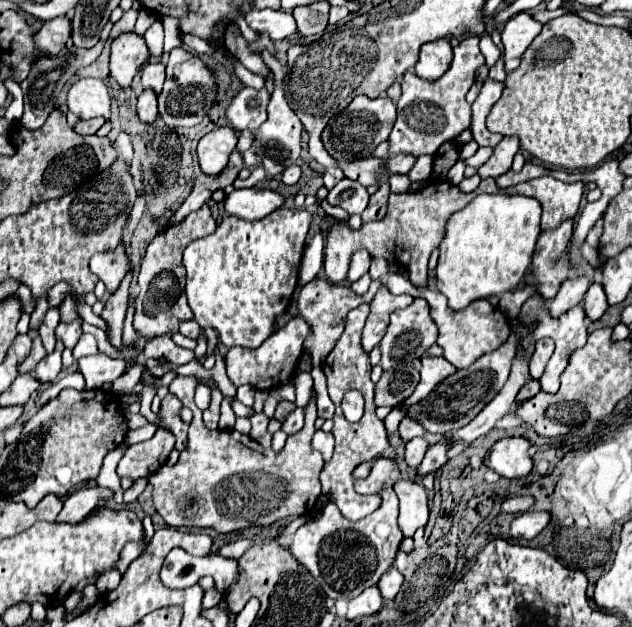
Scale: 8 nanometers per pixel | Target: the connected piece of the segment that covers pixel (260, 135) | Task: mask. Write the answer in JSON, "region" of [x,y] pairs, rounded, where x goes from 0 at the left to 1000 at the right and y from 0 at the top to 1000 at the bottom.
{"region":[[[416,81],[415,91],[434,118],[434,139],[432,148],[429,148],[426,171],[422,171],[426,187],[422,187],[422,193],[419,193],[413,203],[407,203],[407,206],[400,209],[400,238],[403,238],[403,247],[410,250],[413,263],[419,266],[419,273],[435,282],[435,279],[445,279],[445,273],[451,273],[457,263],[464,263],[464,260],[473,254],[479,199],[476,199],[476,193],[470,190],[467,177],[454,167],[454,158],[451,158],[448,140],[448,129],[454,121],[451,107],[424,81]]]}

